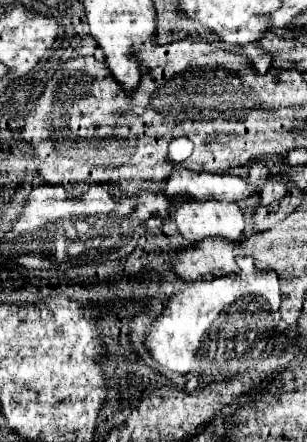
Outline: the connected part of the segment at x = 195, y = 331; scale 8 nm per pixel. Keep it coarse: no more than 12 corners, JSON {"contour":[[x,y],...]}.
{"contour":[[275,271],[238,273],[175,294],[145,334],[155,362],[199,370],[217,316],[280,290]]}

